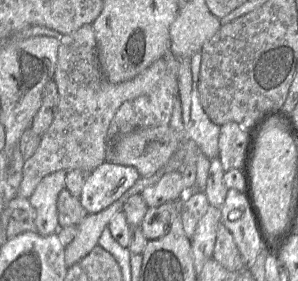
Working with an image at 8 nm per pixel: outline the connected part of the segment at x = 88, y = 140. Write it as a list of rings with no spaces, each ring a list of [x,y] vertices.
[[[85,24],[73,33],[63,35],[59,41],[53,77],[58,90],[58,104],[53,121],[41,136],[38,148],[23,165],[22,180],[16,194],[27,199],[39,182],[51,173],[74,169],[92,172],[105,162],[107,131],[116,111],[127,100],[150,92],[166,70],[165,60],[161,58],[132,79],[113,84],[101,72],[92,24]]]

